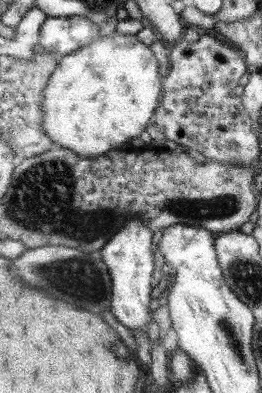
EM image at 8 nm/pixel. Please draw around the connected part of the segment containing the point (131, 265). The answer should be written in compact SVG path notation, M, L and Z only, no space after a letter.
M131 218L99 251L112 279L112 302L110 311L112 311L121 325L124 325L132 332L139 330L147 333L147 326L153 319L152 313L149 313L149 303L152 303L149 293L152 293L151 279L153 279L153 277L151 277L151 275L153 275L153 255L151 255L153 233L151 233L151 230L147 224L142 222L141 218Z

